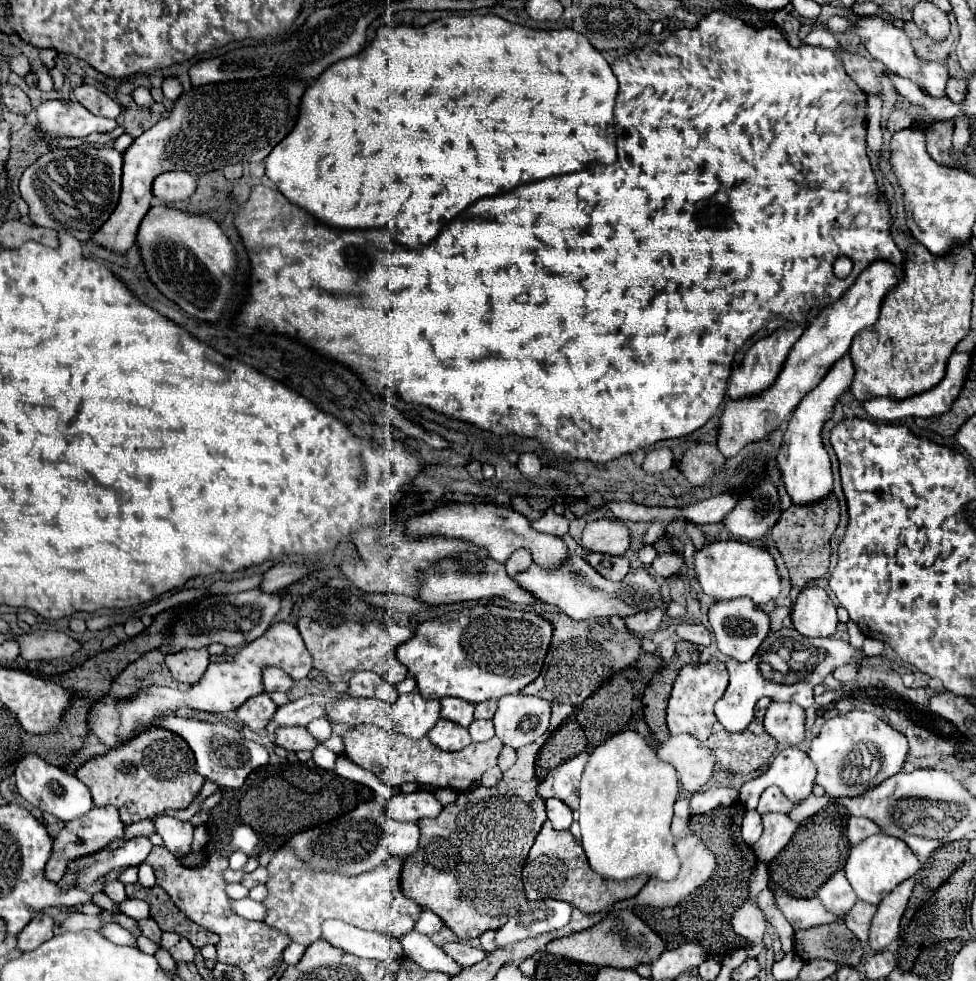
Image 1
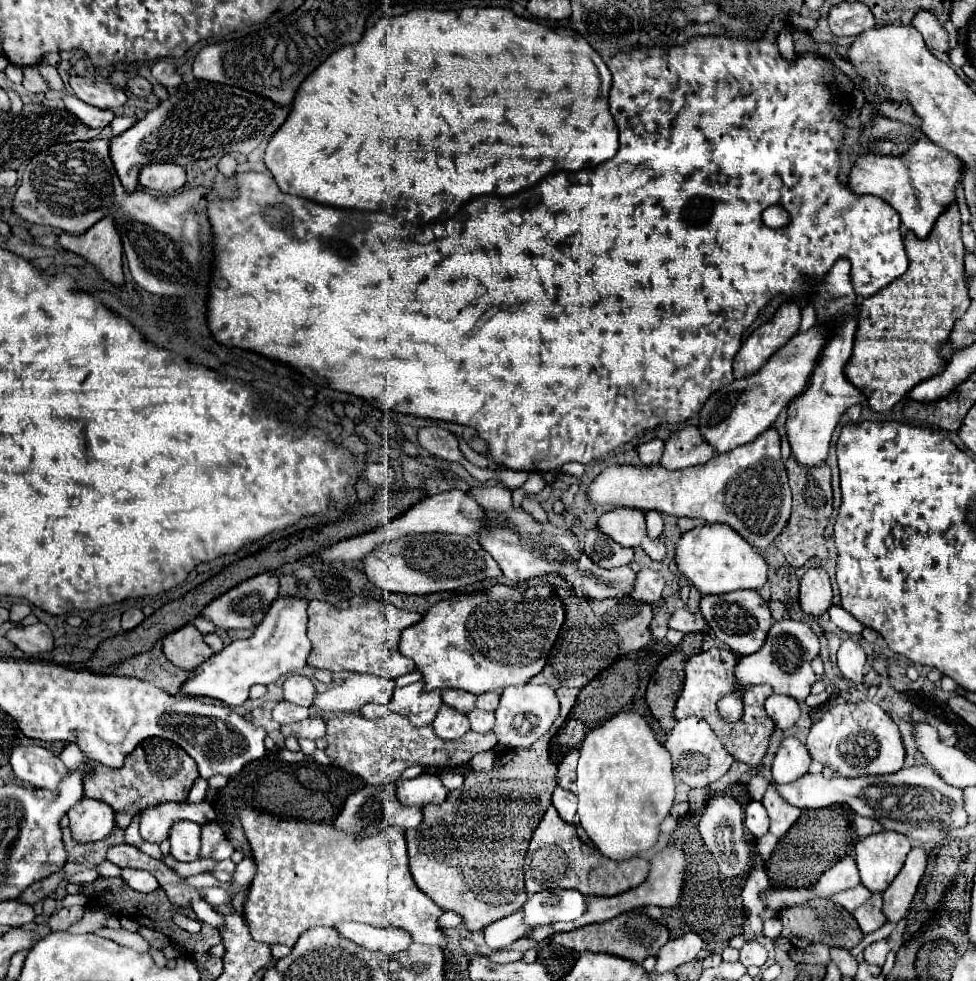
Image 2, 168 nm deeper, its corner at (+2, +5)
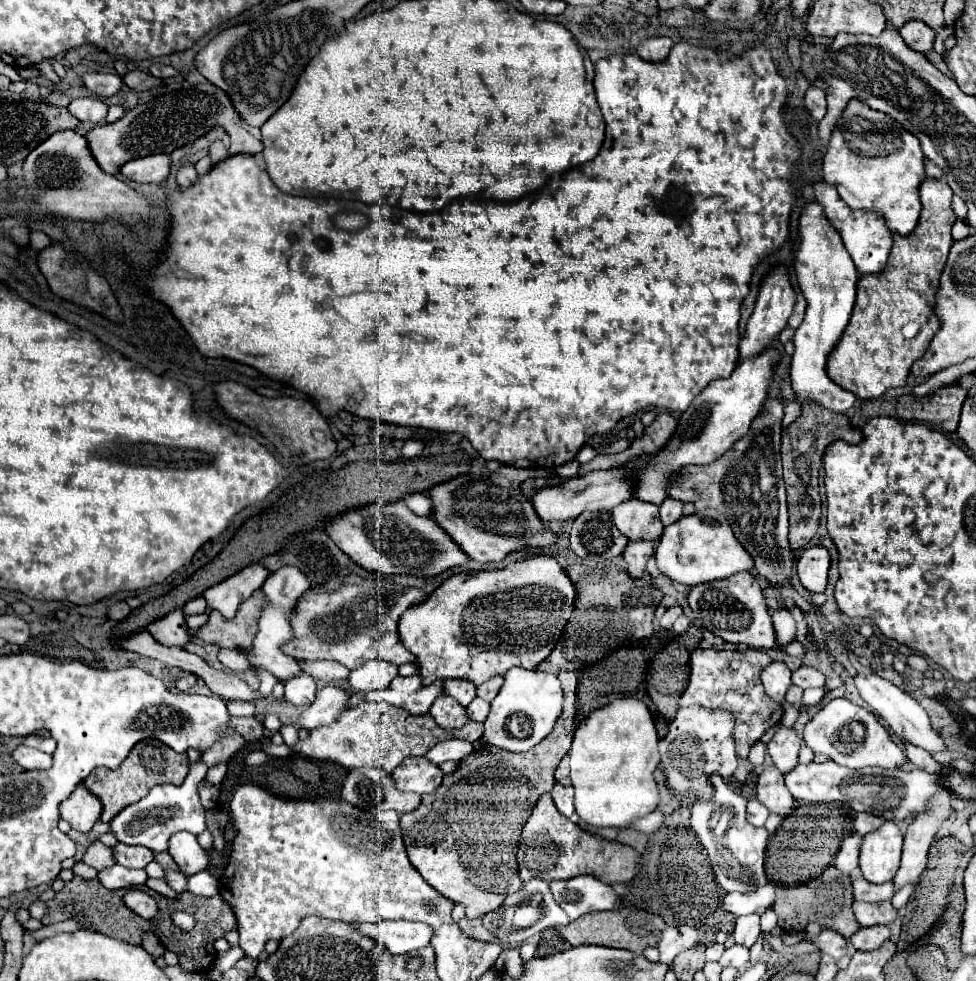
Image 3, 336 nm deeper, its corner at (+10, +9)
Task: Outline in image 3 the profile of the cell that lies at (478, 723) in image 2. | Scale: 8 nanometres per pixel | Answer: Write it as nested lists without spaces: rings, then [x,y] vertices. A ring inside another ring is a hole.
[[[476,697],[466,709],[468,709],[468,717],[470,717],[470,721],[486,721],[490,703],[484,701],[484,699],[480,699],[480,697]]]

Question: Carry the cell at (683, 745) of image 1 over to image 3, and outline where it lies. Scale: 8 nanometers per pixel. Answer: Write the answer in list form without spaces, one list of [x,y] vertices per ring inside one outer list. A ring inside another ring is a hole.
[[[702,705],[680,709],[670,723],[668,735],[660,741],[662,771],[666,775],[668,789],[678,797],[702,797],[708,787],[708,777],[718,773],[732,777],[736,771],[734,755],[734,715],[726,709],[710,709]]]

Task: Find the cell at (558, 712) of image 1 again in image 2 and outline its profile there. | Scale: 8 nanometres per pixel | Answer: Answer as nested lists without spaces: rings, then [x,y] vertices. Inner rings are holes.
[[[560,687],[556,695],[560,701],[560,715],[544,737],[528,749],[510,749],[496,755],[496,763],[488,773],[468,771],[464,787],[450,791],[440,807],[426,805],[422,809],[422,825],[426,825],[426,829],[410,829],[406,833],[410,873],[416,885],[440,905],[442,911],[460,915],[468,931],[480,931],[520,911],[526,901],[522,873],[526,849],[556,787],[556,763],[550,759],[548,745],[574,707],[578,689]],[[436,825],[442,827],[442,835],[436,835]],[[490,843],[494,845],[492,849],[488,849]]]

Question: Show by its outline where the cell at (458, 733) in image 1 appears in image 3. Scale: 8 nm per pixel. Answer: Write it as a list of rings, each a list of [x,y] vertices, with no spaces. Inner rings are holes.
[[[440,695],[432,707],[430,707],[430,715],[434,717],[434,721],[438,725],[442,725],[444,729],[458,729],[468,721],[466,715],[466,707],[462,707],[454,697],[450,695]]]

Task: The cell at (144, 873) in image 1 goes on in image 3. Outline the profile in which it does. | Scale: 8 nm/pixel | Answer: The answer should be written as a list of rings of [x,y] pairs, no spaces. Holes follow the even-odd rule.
[[[112,865],[108,869],[102,869],[98,873],[98,879],[104,883],[108,889],[128,889],[134,885],[142,885],[146,881],[146,871],[144,869],[128,869],[122,865]]]

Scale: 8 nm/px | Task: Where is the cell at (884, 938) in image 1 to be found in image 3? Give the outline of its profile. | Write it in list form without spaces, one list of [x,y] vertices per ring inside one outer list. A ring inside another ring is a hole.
[[[940,791],[932,797],[930,807],[916,815],[916,819],[908,825],[908,831],[904,835],[904,851],[902,851],[902,863],[894,877],[896,889],[904,887],[906,883],[918,881],[922,871],[926,869],[928,849],[936,837],[936,831],[940,825],[948,819],[952,813],[950,805],[950,793]]]

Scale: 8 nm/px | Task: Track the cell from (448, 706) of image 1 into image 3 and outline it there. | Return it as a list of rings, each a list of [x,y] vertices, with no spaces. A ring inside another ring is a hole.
[[[446,679],[444,691],[448,695],[452,695],[464,707],[476,697],[476,685],[472,681],[466,681],[466,679]]]

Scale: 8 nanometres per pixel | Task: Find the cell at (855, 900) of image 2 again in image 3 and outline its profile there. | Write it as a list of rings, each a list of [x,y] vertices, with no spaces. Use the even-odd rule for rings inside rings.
[[[854,879],[852,883],[854,887],[854,899],[856,901],[888,901],[894,895],[894,883],[882,883],[882,885],[874,885],[868,883],[866,879]]]

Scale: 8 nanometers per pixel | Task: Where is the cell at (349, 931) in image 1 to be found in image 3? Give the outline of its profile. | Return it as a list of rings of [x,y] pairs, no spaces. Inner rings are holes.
[[[380,921],[380,923],[354,923],[360,933],[366,933],[368,937],[384,943],[394,955],[408,955],[412,951],[418,951],[426,947],[432,939],[432,927],[424,923],[412,923],[412,921]]]

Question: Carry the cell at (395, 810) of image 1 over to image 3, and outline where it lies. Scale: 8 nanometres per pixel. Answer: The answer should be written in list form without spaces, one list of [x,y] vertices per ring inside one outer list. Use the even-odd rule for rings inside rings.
[[[408,757],[398,765],[392,773],[396,789],[400,791],[414,791],[414,793],[434,793],[440,783],[444,773],[440,771],[438,765],[428,761],[426,757]]]

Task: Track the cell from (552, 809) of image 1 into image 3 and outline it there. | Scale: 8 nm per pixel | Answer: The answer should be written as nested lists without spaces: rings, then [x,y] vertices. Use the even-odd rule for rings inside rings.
[[[556,783],[552,789],[552,799],[562,815],[572,817],[572,813],[574,813],[574,789],[572,787],[564,787],[564,785]]]

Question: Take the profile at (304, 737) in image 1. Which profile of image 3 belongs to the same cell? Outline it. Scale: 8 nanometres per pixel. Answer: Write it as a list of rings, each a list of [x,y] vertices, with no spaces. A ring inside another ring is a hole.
[[[324,687],[318,691],[316,701],[300,715],[300,723],[304,729],[316,729],[322,725],[330,725],[340,717],[342,711],[348,709],[350,693],[340,687]]]

